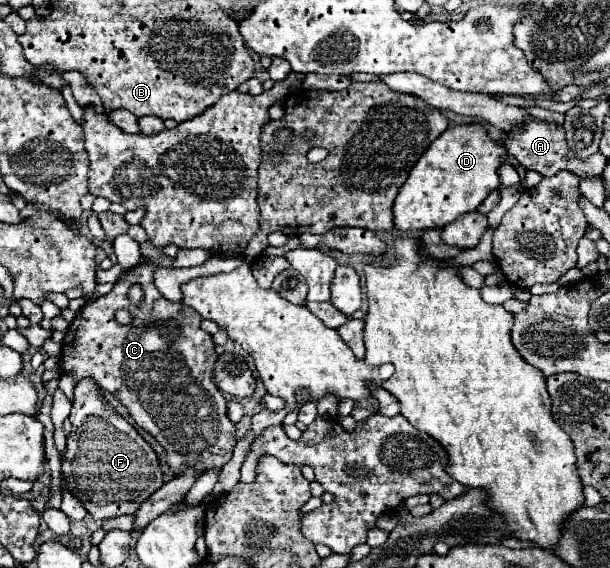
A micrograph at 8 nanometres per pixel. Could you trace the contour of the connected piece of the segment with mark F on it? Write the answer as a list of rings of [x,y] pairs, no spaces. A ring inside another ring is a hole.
[[[85,378],[75,386],[75,402],[69,420],[73,430],[67,436],[61,472],[67,490],[83,502],[93,520],[127,514],[127,510],[131,510],[131,484],[159,484],[159,480],[163,480],[153,448],[123,416],[103,402],[101,390],[93,378]]]

